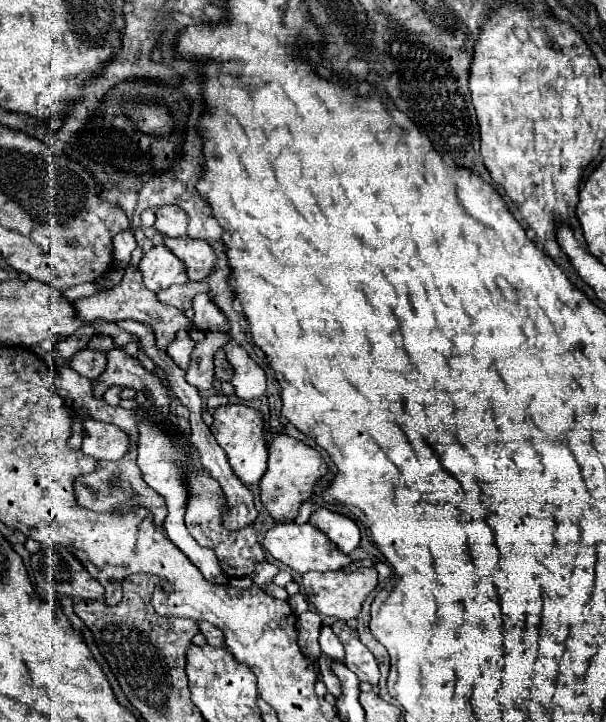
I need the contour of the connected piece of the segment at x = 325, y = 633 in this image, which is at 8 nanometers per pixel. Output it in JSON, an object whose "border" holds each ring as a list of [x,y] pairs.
{"border":[[[322,626],[322,632],[320,632],[320,648],[326,656],[334,658],[334,660],[344,660],[344,648],[338,640],[338,636],[334,636],[332,628],[330,626]]]}

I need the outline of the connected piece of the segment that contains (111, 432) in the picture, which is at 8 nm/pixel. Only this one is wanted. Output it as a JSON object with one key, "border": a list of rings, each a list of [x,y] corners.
{"border":[[[88,418],[84,422],[82,452],[96,460],[120,460],[130,450],[130,438],[118,426]]]}

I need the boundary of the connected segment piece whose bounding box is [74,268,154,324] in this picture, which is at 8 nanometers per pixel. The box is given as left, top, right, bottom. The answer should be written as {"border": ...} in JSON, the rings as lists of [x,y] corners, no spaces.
{"border":[[[126,268],[124,280],[118,286],[88,298],[80,298],[74,302],[74,308],[84,324],[98,318],[112,322],[132,318],[144,324],[144,298],[154,298],[154,292],[144,286],[140,270]]]}

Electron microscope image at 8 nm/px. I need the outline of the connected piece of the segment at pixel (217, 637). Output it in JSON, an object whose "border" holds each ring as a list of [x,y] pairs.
{"border":[[[198,622],[198,626],[200,626],[200,632],[204,634],[204,638],[210,646],[218,646],[218,648],[224,646],[224,634],[220,628],[216,628],[210,622]]]}

